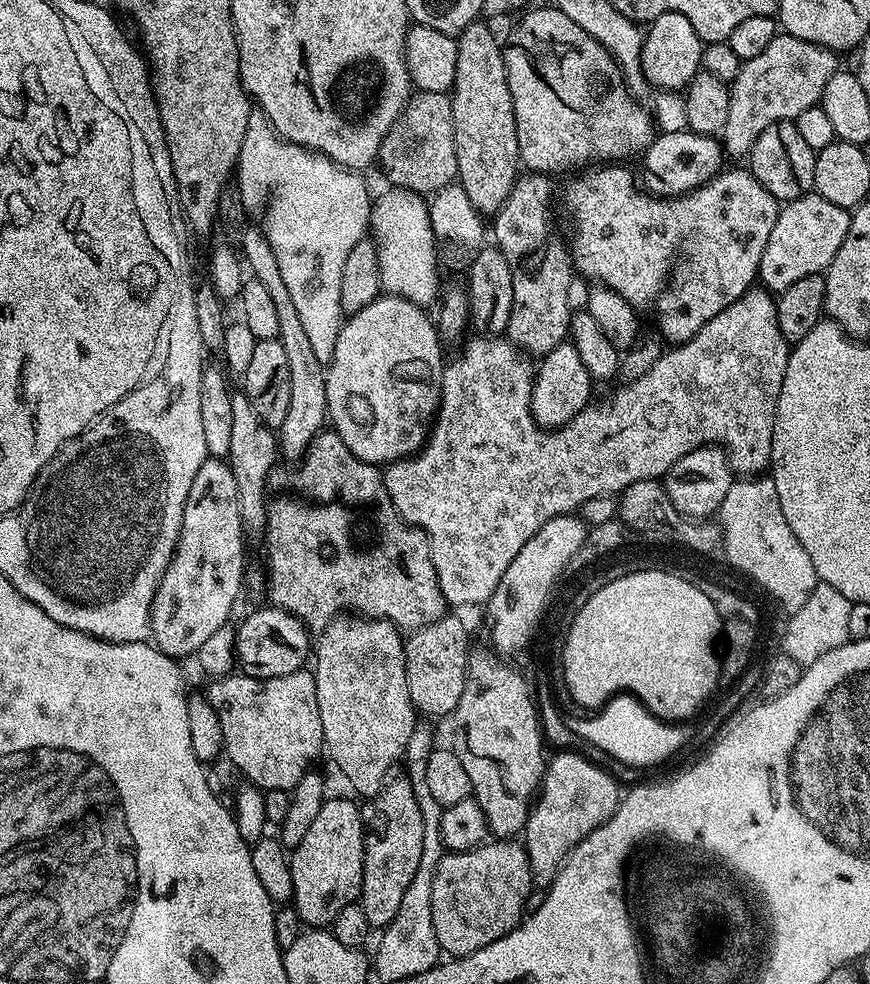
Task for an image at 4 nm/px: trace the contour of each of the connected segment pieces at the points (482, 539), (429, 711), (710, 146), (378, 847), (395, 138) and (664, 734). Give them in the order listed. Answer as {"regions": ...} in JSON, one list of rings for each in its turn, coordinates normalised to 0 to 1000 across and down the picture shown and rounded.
{"regions":[[[[866,291],[854,297],[843,309],[830,315],[830,319],[816,323],[816,327],[811,327],[811,331],[807,331],[807,335],[802,335],[798,343],[793,343],[787,350],[763,356],[745,379],[738,379],[732,386],[721,387],[715,392],[718,394],[710,395],[705,402],[677,410],[676,414],[669,416],[657,428],[633,437],[617,434],[616,427],[610,421],[613,367],[583,343],[555,339],[547,339],[544,342],[544,346],[521,366],[518,363],[511,369],[510,383],[503,395],[503,418],[492,440],[492,446],[487,448],[483,458],[466,466],[449,468],[440,477],[444,502],[448,502],[448,510],[453,510],[453,518],[457,518],[457,522],[468,533],[477,533],[486,539],[494,551],[494,563],[499,571],[499,579],[503,583],[503,596],[510,605],[511,615],[520,617],[521,614],[524,618],[538,618],[541,614],[560,615],[577,583],[582,583],[582,575],[591,571],[591,563],[595,563],[595,559],[600,559],[600,555],[605,555],[605,551],[614,547],[611,537],[623,539],[623,535],[632,530],[630,520],[636,520],[639,524],[639,518],[644,518],[646,524],[646,518],[652,518],[655,522],[655,510],[662,510],[662,517],[667,518],[678,507],[716,501],[717,497],[723,496],[729,490],[759,488],[767,484],[775,470],[779,470],[790,459],[795,459],[799,455],[810,453],[831,455],[837,460],[837,473],[840,474],[843,481],[852,485],[872,485],[886,473],[892,410],[894,400],[899,396],[899,384],[903,380],[908,351],[903,343],[899,343],[899,335],[894,335],[894,319],[889,298],[877,292]]],[[[513,624],[503,632],[499,632],[489,638],[482,638],[479,642],[468,647],[464,657],[464,668],[467,669],[467,697],[471,697],[471,709],[474,716],[484,729],[510,728],[518,729],[526,717],[526,709],[531,709],[533,694],[538,688],[538,638],[528,630],[524,624]]],[[[794,132],[777,135],[760,133],[738,157],[739,163],[740,172],[733,175],[739,190],[751,199],[767,201],[787,199],[823,180],[833,170],[834,155],[831,145],[823,138],[813,138]]],[[[468,791],[447,792],[433,809],[414,821],[414,830],[418,836],[418,883],[416,884],[416,904],[411,918],[421,929],[424,944],[440,945],[457,929],[462,913],[467,910],[467,900],[476,893],[480,885],[480,876],[485,876],[485,823],[480,823],[480,811],[476,811],[474,796]]],[[[479,92],[470,101],[469,109],[455,121],[455,127],[444,136],[437,149],[436,170],[441,170],[441,179],[452,192],[464,192],[484,197],[500,197],[525,182],[524,177],[524,133],[520,99],[515,93]]],[[[709,705],[685,725],[667,727],[671,728],[648,728],[651,738],[655,738],[660,746],[664,746],[676,756],[697,762],[713,774],[737,783],[744,783],[772,769],[795,748],[792,737],[761,732],[725,705]]]]}

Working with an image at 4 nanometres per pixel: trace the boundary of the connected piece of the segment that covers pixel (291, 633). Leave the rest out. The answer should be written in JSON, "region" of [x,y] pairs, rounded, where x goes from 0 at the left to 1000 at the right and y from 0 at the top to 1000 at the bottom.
{"region":[[[316,616],[299,618],[290,622],[277,634],[270,635],[271,640],[271,675],[282,687],[292,689],[324,689],[324,685],[339,687],[344,679],[351,678],[356,671],[356,640],[341,626]]]}

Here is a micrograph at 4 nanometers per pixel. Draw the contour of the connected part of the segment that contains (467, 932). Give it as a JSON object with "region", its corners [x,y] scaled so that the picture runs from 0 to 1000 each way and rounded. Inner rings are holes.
{"region":[[[571,853],[569,856],[557,856],[534,866],[511,868],[503,876],[503,884],[497,897],[497,936],[499,949],[507,964],[520,974],[539,972],[597,943],[599,935],[605,930],[602,923],[606,911],[613,901],[607,866],[602,863],[601,857],[592,853]]]}

